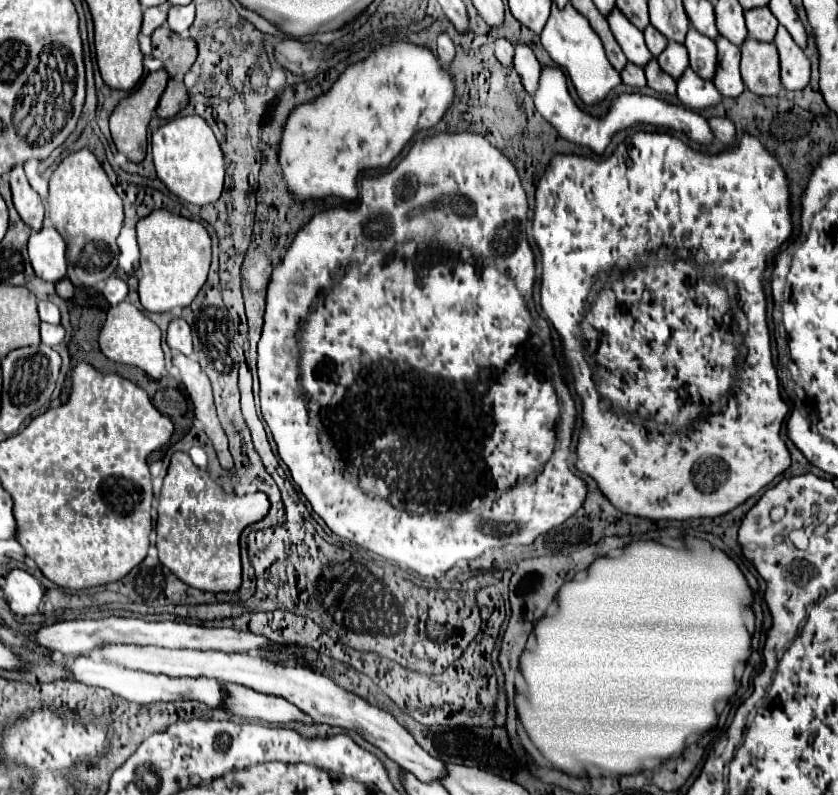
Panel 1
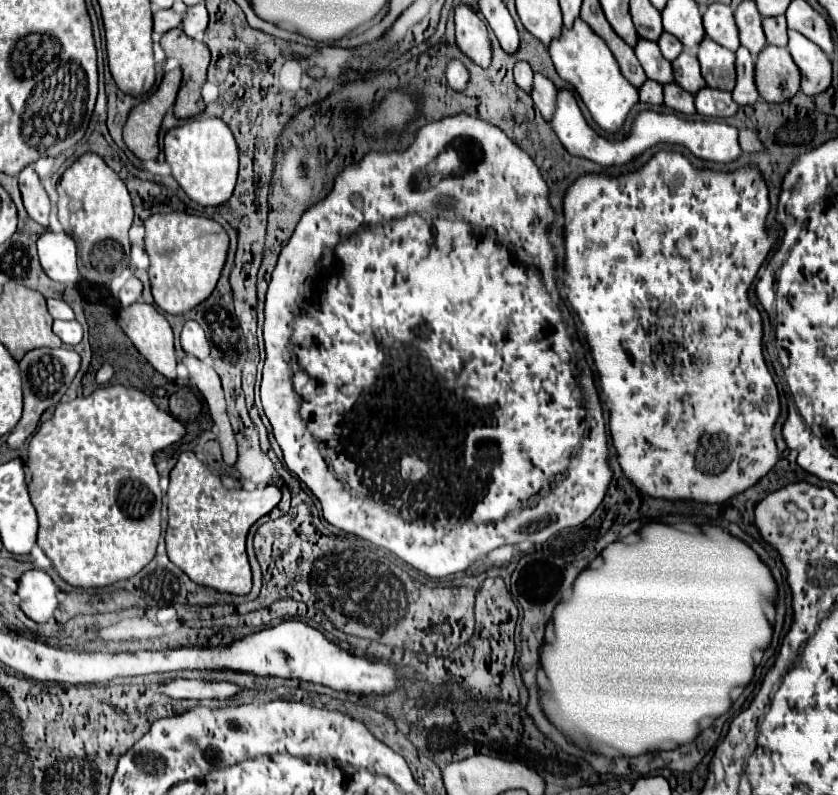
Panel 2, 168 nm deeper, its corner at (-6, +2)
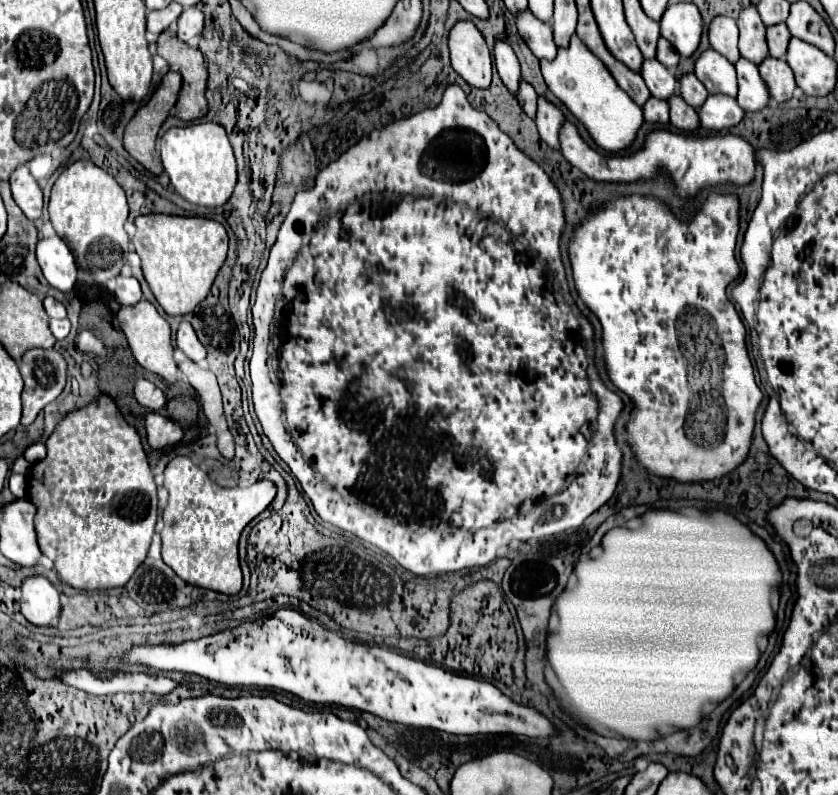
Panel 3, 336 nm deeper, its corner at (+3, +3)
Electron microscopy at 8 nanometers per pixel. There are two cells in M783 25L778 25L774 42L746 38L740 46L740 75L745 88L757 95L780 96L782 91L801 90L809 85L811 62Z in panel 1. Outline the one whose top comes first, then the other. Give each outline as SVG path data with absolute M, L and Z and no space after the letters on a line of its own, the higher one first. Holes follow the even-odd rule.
M778 25L774 37L780 59L780 81L783 91L801 90L809 85L811 62L783 25Z
M746 38L740 46L740 75L745 88L757 95L780 96L780 59L774 42Z

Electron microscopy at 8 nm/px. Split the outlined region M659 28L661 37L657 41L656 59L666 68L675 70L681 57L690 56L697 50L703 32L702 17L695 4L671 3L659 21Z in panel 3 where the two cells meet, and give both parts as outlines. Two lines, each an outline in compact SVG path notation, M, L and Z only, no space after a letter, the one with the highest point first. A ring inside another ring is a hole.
M671 3L659 21L659 28L661 37L668 40L681 57L687 57L699 46L703 32L702 17L695 4Z
M659 37L657 41L656 59L659 60L668 69L675 70L680 61L681 54L673 48L672 44L668 43L664 37Z

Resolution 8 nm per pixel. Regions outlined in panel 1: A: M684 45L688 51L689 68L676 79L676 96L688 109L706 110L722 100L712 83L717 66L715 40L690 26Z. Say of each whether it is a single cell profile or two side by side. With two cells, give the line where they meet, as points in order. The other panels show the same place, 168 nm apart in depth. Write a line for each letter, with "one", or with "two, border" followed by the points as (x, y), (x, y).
A: two, border (689, 68), (701, 78), (711, 80)

